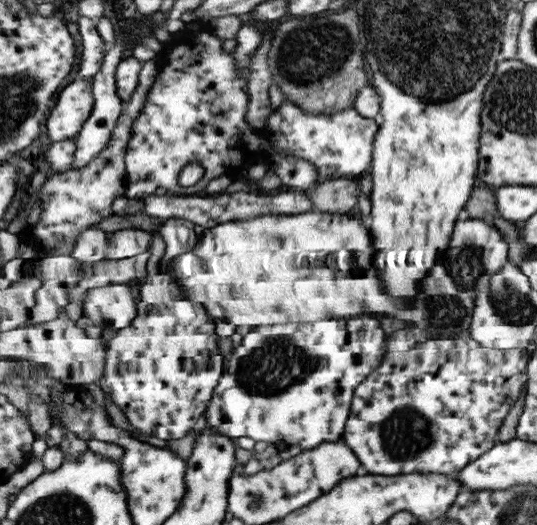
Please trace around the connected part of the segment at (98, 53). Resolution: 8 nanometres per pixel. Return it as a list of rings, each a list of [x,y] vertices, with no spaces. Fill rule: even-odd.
[[[80,16],[77,24],[78,33],[81,38],[82,56],[78,79],[93,82],[96,74],[104,66],[104,58],[108,54],[110,46],[104,43],[102,36],[96,30],[96,19]]]

